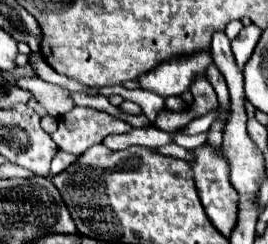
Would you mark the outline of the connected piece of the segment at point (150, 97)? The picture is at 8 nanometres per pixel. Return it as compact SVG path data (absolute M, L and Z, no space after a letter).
M120 85L115 86L95 86L95 90L101 94L101 96L113 96L120 95L126 100L138 104L143 111L143 114L147 116L152 126L155 124L155 119L160 110L165 106L164 99L159 95L144 91L141 88L129 90Z

